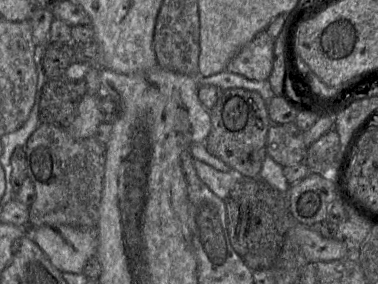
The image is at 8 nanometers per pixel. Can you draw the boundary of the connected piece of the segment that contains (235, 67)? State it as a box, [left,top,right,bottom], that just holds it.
[225,30,274,80]

